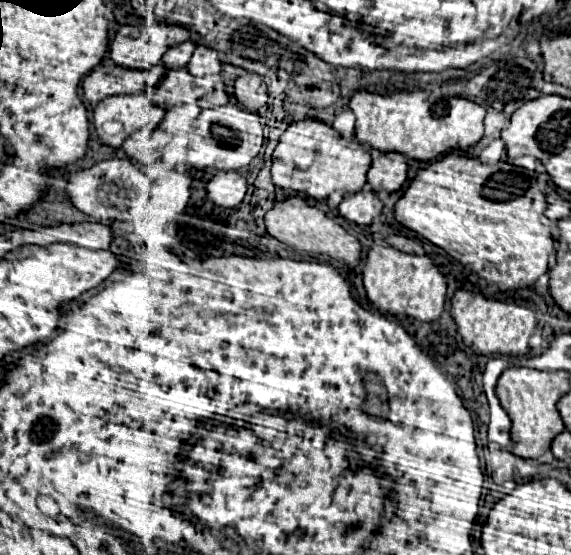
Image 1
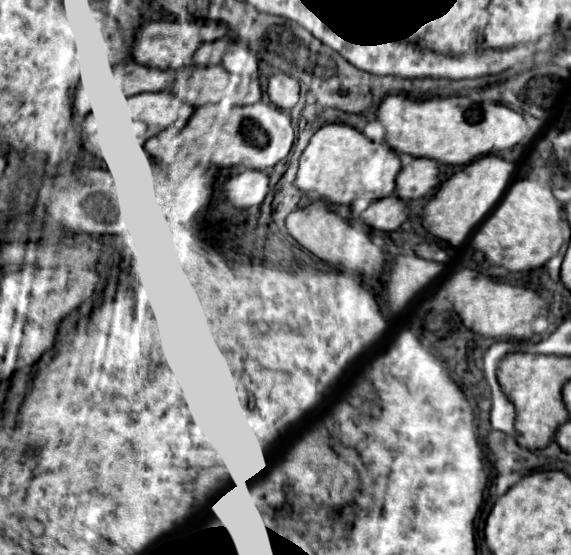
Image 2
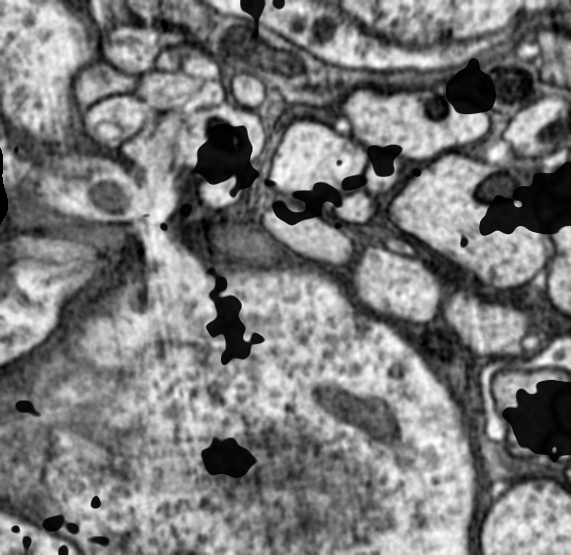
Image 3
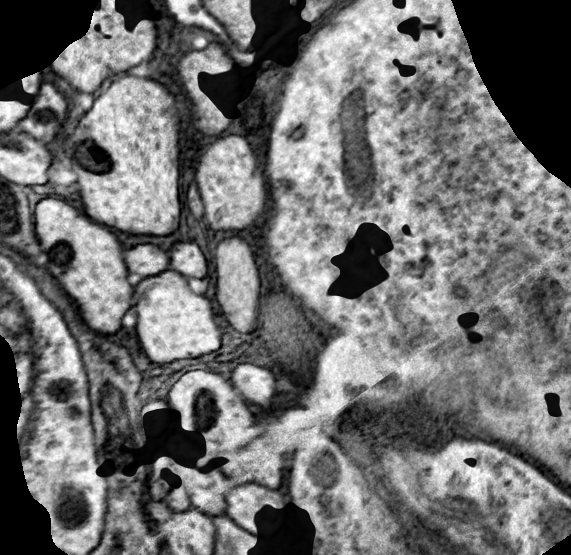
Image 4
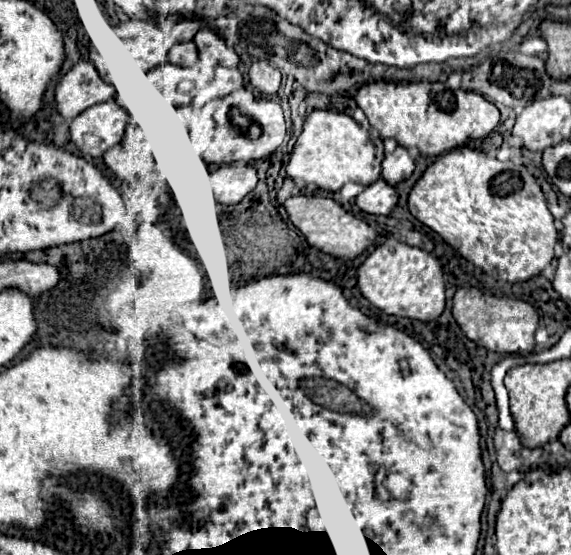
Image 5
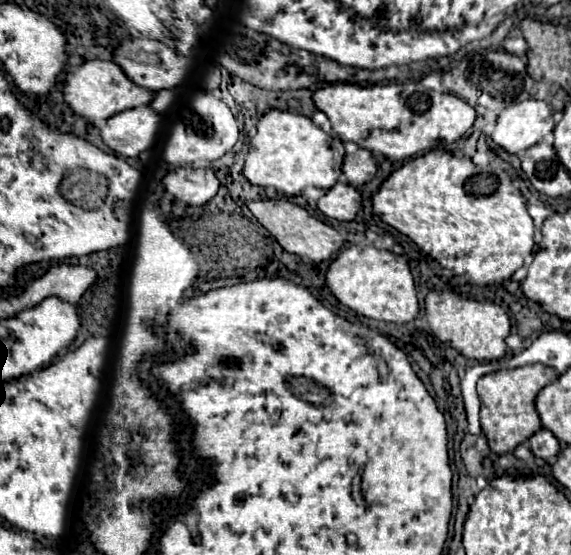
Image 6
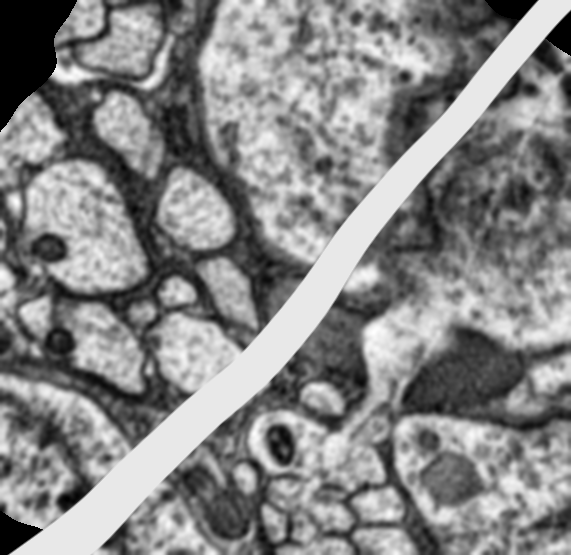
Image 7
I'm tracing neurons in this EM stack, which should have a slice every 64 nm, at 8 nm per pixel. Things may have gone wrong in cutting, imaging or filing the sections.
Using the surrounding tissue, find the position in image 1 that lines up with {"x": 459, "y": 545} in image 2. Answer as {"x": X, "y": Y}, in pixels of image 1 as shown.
{"x": 457, "y": 553}

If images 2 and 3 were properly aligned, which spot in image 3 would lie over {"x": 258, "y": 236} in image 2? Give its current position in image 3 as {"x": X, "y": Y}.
{"x": 235, "y": 235}

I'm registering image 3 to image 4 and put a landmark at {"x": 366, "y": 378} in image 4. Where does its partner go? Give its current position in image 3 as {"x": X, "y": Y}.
{"x": 157, "y": 285}

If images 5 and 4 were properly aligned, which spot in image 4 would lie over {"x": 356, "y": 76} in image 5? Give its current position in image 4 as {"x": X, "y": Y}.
{"x": 96, "y": 345}

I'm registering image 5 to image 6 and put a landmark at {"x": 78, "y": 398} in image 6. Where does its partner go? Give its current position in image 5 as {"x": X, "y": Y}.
{"x": 32, "y": 398}

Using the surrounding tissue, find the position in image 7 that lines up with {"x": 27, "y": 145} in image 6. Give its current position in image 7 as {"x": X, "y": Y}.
{"x": 474, "y": 537}

